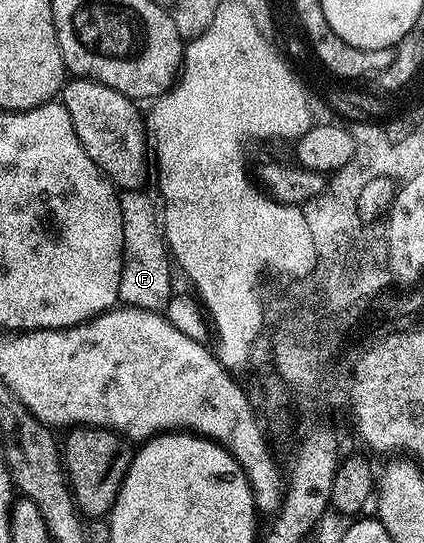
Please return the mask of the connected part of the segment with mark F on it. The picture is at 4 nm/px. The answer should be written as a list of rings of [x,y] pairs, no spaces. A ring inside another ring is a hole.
[[[123,191],[118,198],[122,216],[123,266],[120,269],[118,300],[143,310],[163,311],[171,301],[171,263],[158,221],[158,208],[143,191]]]

